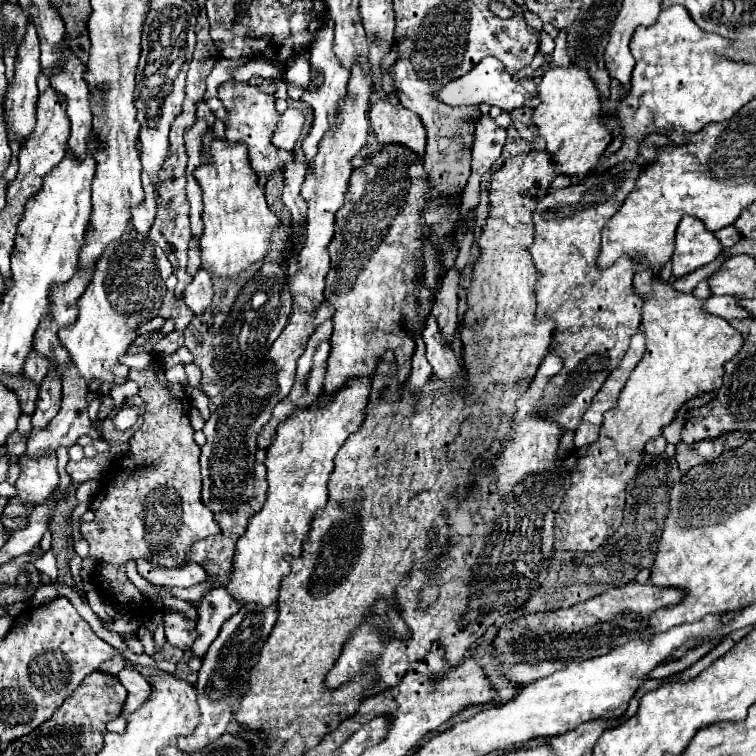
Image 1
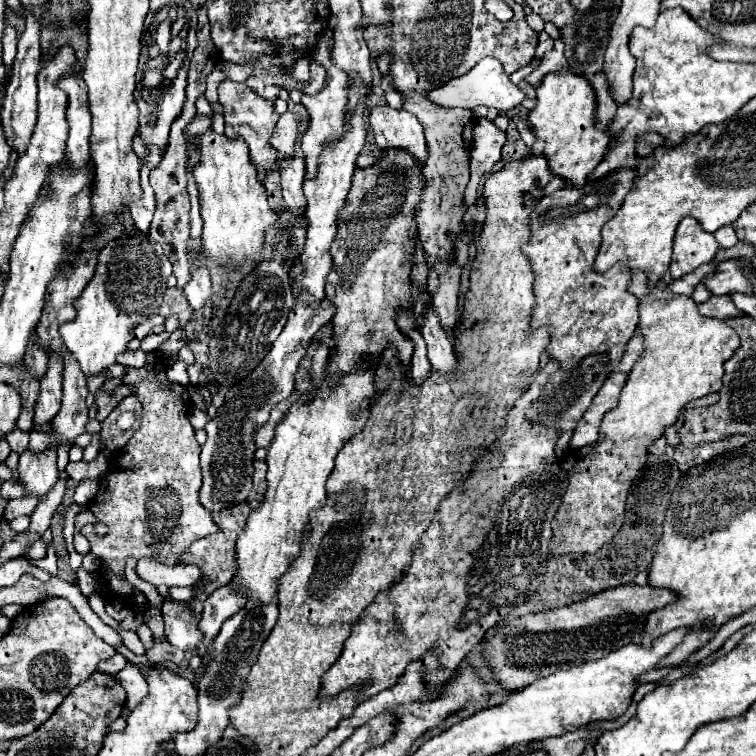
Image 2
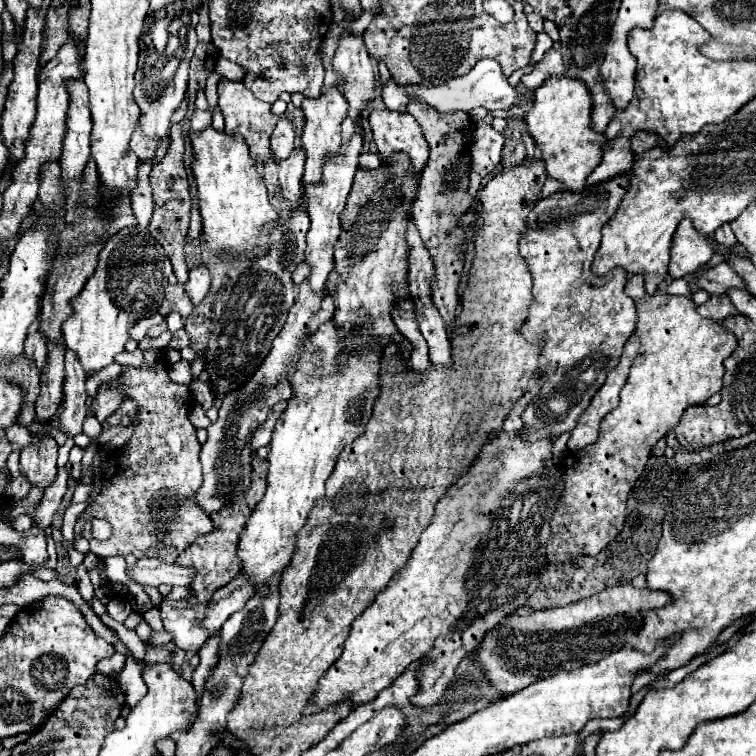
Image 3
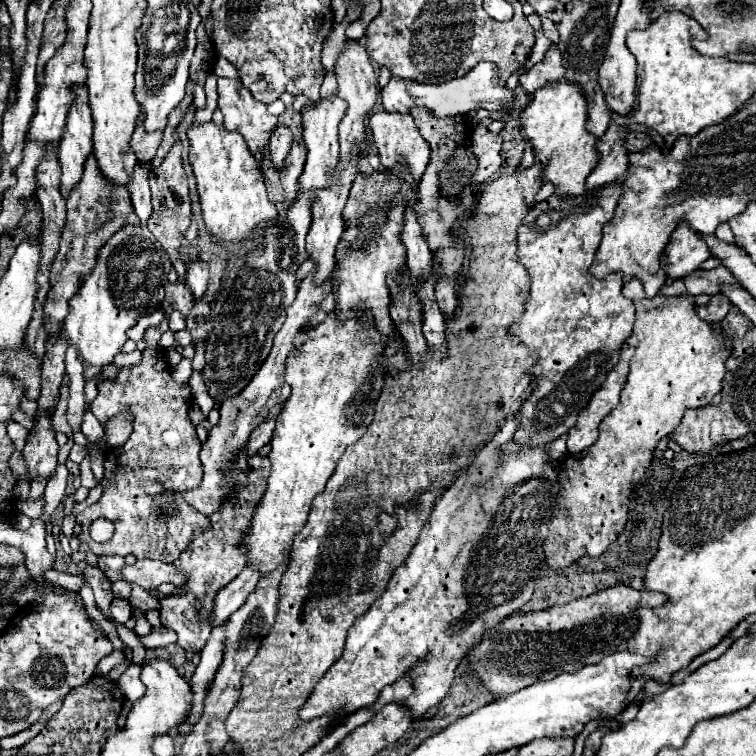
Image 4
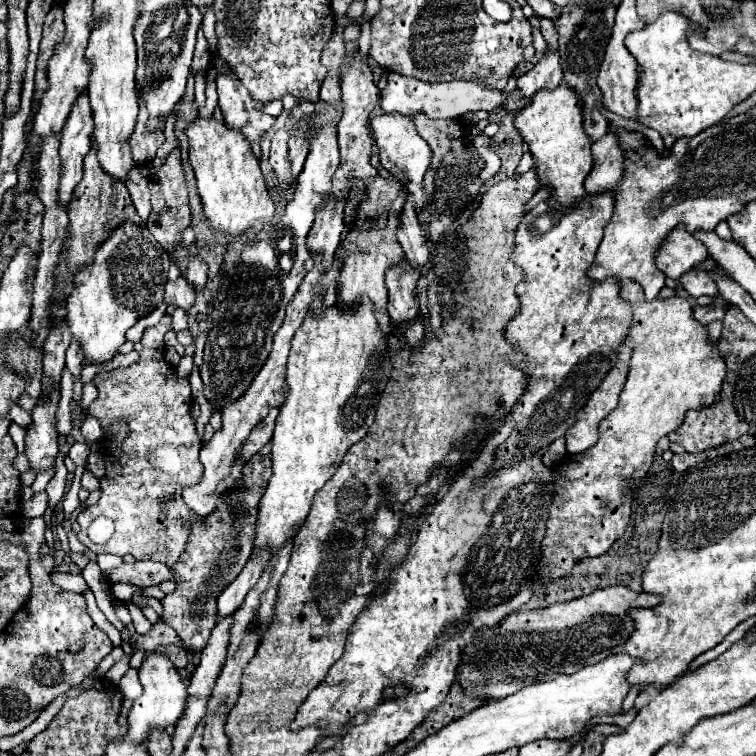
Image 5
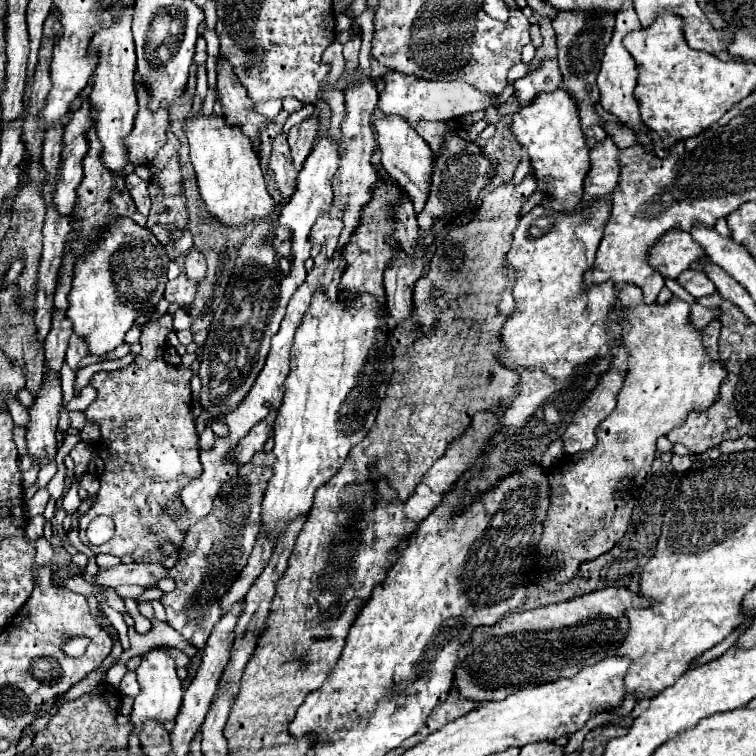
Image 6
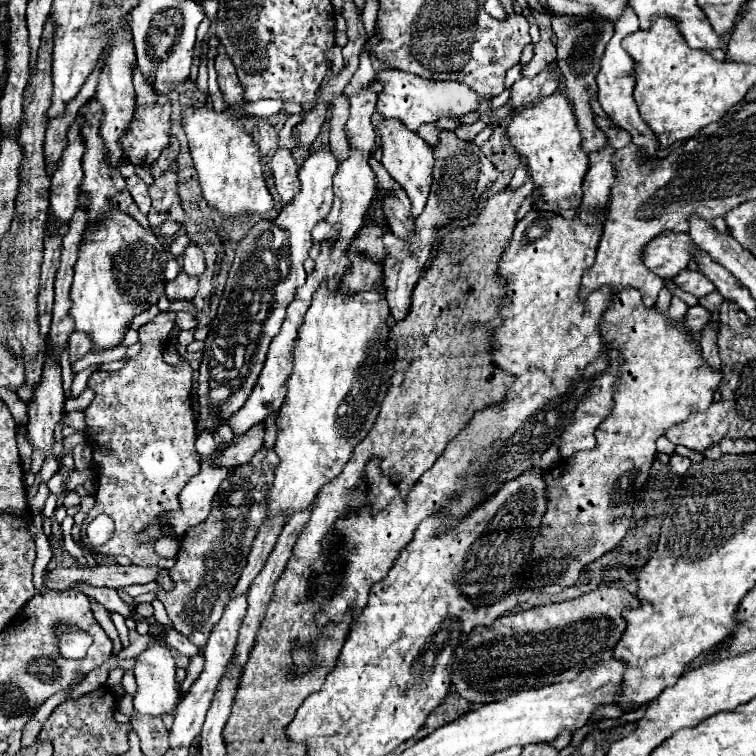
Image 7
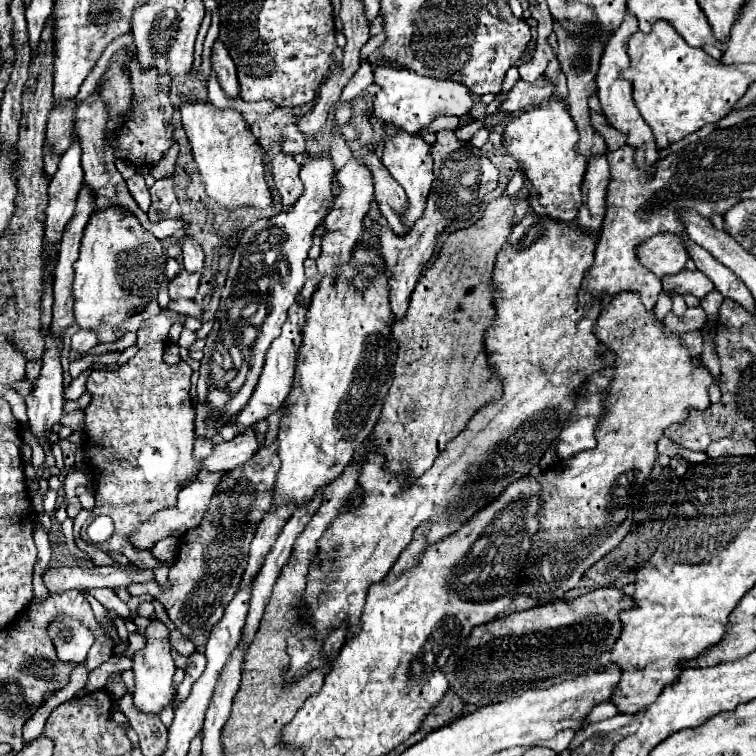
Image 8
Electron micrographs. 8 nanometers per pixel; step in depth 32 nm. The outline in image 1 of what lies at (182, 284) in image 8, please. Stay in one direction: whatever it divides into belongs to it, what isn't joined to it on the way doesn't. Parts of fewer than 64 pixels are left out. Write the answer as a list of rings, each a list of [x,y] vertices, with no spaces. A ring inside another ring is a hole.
[[[166,292],[162,308],[160,308],[158,314],[162,318],[174,318],[178,332],[182,332],[188,326],[188,322],[192,320],[192,310],[188,310],[186,304],[184,304],[184,298],[176,296],[174,292]]]

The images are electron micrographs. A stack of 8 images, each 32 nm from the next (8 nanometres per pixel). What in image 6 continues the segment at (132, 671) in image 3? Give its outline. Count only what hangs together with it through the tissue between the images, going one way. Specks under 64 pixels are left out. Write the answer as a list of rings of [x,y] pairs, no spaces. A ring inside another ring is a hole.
[[[126,672],[126,676],[122,678],[122,684],[120,684],[120,692],[130,696],[130,698],[136,698],[136,694],[140,692],[140,686],[136,682],[136,672]]]

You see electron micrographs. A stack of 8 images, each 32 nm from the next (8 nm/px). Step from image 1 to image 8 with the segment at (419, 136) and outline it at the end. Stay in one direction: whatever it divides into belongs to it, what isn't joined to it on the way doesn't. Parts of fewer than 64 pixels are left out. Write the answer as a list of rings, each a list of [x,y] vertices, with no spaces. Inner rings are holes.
[[[398,132],[396,136],[386,140],[384,146],[384,154],[382,154],[382,164],[388,168],[388,172],[392,174],[392,178],[404,188],[406,198],[408,198],[408,206],[402,212],[404,216],[404,226],[406,226],[406,234],[410,232],[412,224],[424,214],[424,206],[426,206],[426,196],[430,192],[430,184],[434,180],[432,174],[432,158],[430,158],[430,144],[424,142],[422,138],[414,138],[406,132]]]

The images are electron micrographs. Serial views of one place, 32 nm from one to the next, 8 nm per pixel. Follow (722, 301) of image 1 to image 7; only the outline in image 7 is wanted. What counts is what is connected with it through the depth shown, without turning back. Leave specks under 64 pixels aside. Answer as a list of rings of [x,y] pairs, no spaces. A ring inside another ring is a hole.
[[[698,304],[698,306],[688,308],[682,328],[688,328],[690,332],[700,332],[708,320],[710,320],[710,312]]]

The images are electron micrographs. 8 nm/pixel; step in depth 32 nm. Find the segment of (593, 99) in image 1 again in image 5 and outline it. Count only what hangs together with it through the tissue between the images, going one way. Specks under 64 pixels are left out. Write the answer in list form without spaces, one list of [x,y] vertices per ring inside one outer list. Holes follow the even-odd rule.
[[[568,86],[540,90],[516,118],[514,128],[528,144],[542,188],[552,190],[558,206],[574,206],[584,196],[584,180],[592,170],[592,142],[582,130],[582,102]]]

